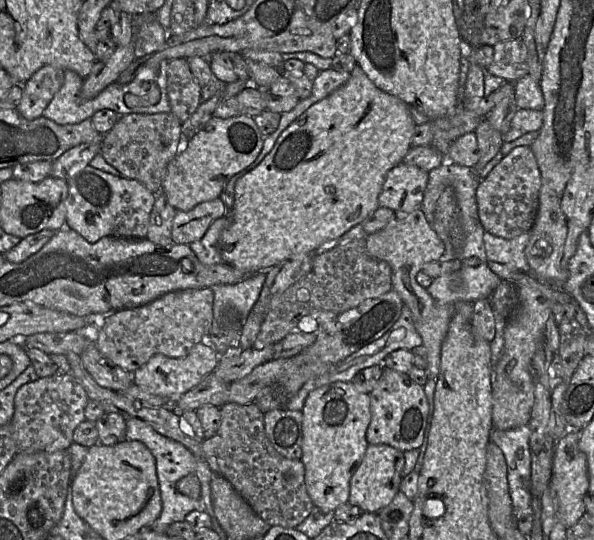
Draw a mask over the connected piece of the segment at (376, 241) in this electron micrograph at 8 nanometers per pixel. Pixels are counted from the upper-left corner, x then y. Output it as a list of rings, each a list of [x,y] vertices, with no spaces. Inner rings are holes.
[[[421,208],[409,214],[398,214],[385,229],[367,235],[364,239],[368,254],[373,258],[386,261],[391,266],[393,289],[410,308],[415,328],[422,337],[422,345],[427,350],[425,369],[427,378],[436,380],[440,370],[442,343],[455,310],[453,304],[438,304],[427,289],[418,284],[416,275],[423,270],[425,264],[442,259],[446,251],[445,243],[428,222]]]

